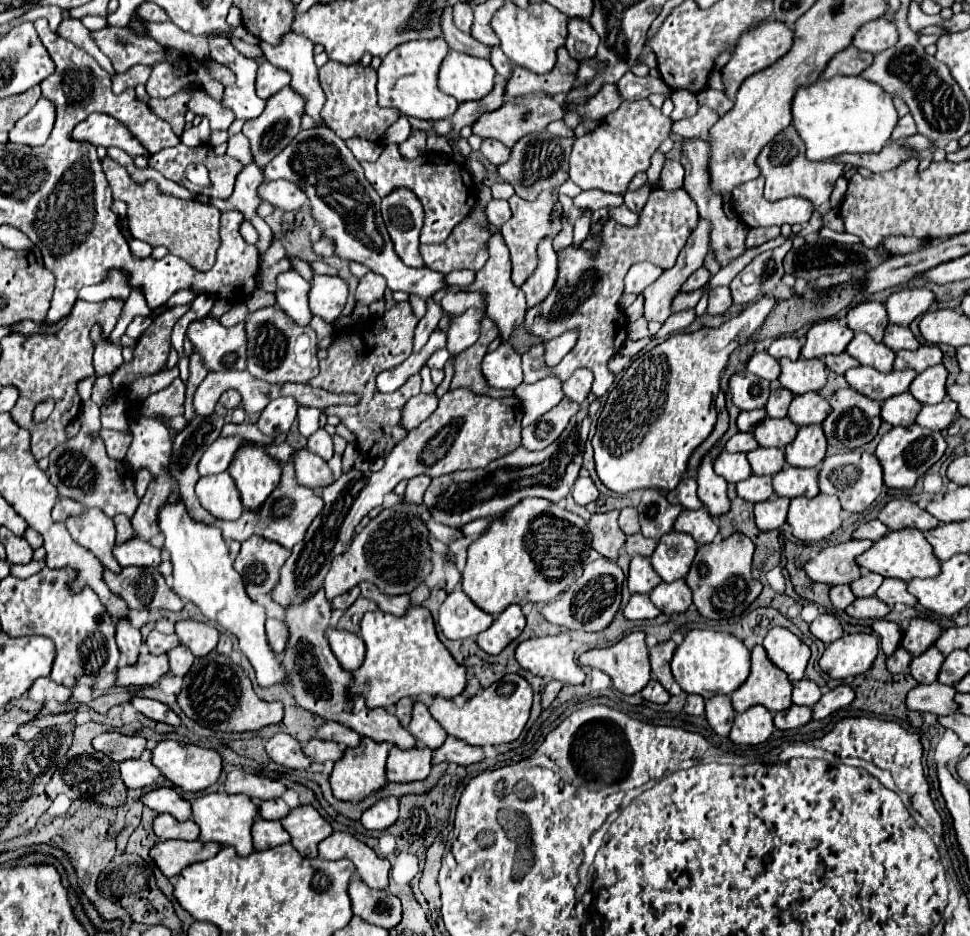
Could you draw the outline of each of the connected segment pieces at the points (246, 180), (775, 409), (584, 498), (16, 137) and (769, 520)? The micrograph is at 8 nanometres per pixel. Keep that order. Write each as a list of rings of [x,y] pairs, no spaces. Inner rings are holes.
[[[249,164],[241,170],[241,174],[237,176],[237,182],[235,182],[235,190],[227,200],[210,199],[210,204],[217,206],[222,211],[239,210],[243,212],[245,220],[251,222],[257,232],[259,232],[259,242],[257,242],[257,250],[263,254],[269,244],[271,244],[271,228],[267,226],[267,222],[257,214],[257,208],[261,204],[259,200],[259,184],[263,184],[265,176],[261,172],[261,168],[257,164]]]
[[[787,388],[773,390],[771,396],[769,396],[769,400],[767,400],[767,406],[765,406],[767,416],[769,418],[785,418],[791,400],[793,400],[793,394]]]
[[[577,478],[575,486],[573,486],[573,490],[571,490],[571,496],[573,496],[573,500],[575,500],[577,504],[587,506],[589,502],[597,500],[599,492],[597,492],[597,486],[593,484],[591,478]]]
[[[41,96],[35,108],[27,116],[23,116],[9,132],[9,142],[25,146],[41,146],[47,142],[53,122],[55,122],[55,106],[51,106],[49,100]]]
[[[773,496],[765,502],[757,502],[755,504],[755,522],[757,522],[757,526],[763,532],[781,528],[787,520],[787,508],[789,508],[789,500],[779,498],[779,496]]]

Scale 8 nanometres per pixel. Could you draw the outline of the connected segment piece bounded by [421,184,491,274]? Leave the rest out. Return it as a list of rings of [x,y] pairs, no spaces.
[[[479,186],[479,202],[473,208],[473,212],[453,228],[451,236],[441,242],[441,244],[421,244],[421,256],[425,260],[425,264],[429,264],[429,268],[437,268],[439,272],[453,272],[453,270],[473,270],[477,272],[479,268],[483,268],[483,264],[487,262],[487,240],[489,240],[489,232],[485,228],[481,228],[481,224],[485,222],[485,214],[483,214],[483,204],[487,204],[491,200],[491,190],[487,186]]]

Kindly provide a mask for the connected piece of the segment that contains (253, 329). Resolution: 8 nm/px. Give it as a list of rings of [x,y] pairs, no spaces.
[[[261,308],[247,318],[247,370],[265,382],[309,384],[319,374],[317,336],[311,326],[297,326],[281,308]]]

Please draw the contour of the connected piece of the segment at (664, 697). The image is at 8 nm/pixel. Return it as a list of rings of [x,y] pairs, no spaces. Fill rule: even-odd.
[[[651,680],[647,684],[647,688],[641,690],[641,696],[653,704],[667,704],[669,702],[669,692],[657,680]]]

